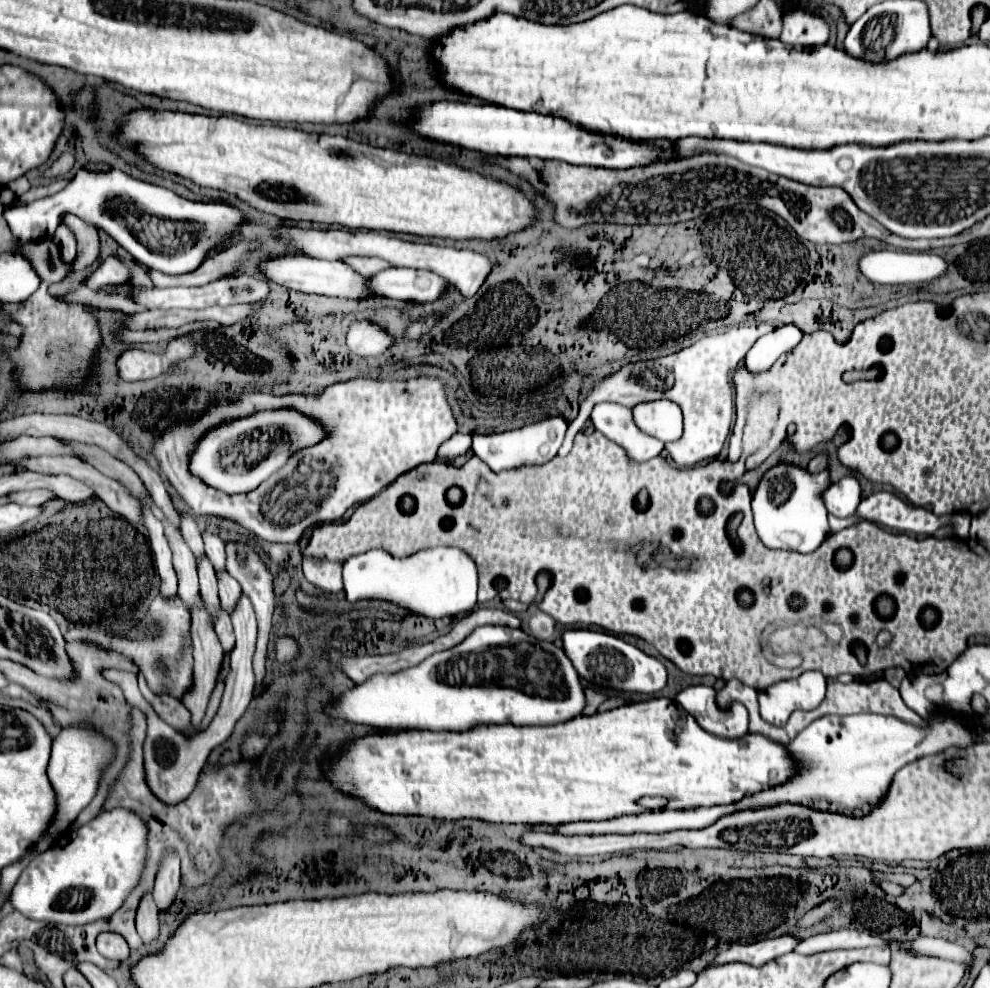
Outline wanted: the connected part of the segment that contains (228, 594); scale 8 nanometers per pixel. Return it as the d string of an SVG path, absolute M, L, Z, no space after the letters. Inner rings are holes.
M225 571L225 573L217 573L217 583L219 583L219 595L221 595L221 603L225 605L227 611L233 609L239 593L241 593L241 587L239 583Z

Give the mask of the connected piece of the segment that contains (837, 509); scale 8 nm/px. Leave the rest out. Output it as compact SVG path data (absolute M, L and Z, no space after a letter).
M847 475L841 477L837 483L833 483L825 495L825 507L829 513L833 513L839 519L847 519L851 515L855 515L859 503L861 503L861 485L857 481L857 477Z

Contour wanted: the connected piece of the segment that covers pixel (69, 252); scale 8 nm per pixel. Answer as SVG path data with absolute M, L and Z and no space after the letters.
M61 223L61 225L57 227L57 231L55 231L55 235L53 235L53 241L57 243L57 247L59 247L59 251L61 251L61 259L63 259L65 263L69 263L69 261L75 259L75 255L77 255L77 239L75 239L73 231L71 231L65 223Z

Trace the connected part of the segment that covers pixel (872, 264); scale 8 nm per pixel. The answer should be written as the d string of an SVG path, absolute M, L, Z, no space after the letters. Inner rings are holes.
M871 251L859 267L869 281L885 285L929 283L947 273L947 261L935 253L895 255L891 251Z

